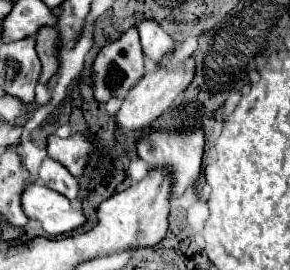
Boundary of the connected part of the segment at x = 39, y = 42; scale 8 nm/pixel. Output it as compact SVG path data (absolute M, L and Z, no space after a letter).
M42 27L42 31L36 37L36 53L42 61L42 75L40 83L48 85L48 81L58 73L58 47L60 47L60 35L54 27Z

